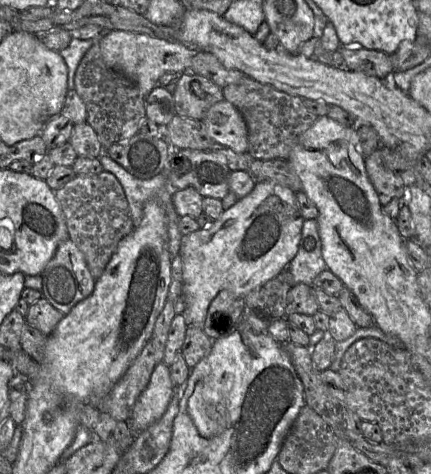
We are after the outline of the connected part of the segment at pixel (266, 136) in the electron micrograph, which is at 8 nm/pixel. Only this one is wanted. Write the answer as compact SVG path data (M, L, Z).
M244 76L236 84L225 86L222 91L224 99L238 109L246 122L247 152L255 160L287 160L299 136L308 130L318 118L305 107L302 98L261 84L248 76Z

